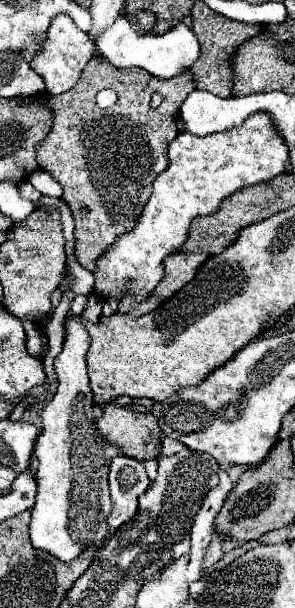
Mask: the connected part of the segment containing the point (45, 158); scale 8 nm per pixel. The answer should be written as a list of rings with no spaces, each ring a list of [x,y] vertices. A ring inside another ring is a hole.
[[[95,56],[85,66],[85,72],[81,74],[77,86],[73,86],[69,92],[61,96],[45,94],[43,104],[53,112],[53,126],[47,138],[37,146],[35,156],[39,168],[47,170],[63,186],[61,200],[69,206],[75,220],[75,254],[79,264],[89,272],[95,270],[97,258],[117,240],[117,236],[131,232],[133,224],[137,224],[137,216],[141,216],[151,196],[153,180],[167,168],[167,146],[177,136],[173,116],[179,112],[187,94],[193,92],[195,88],[197,86],[191,70],[173,76],[169,80],[161,80],[157,76],[149,76],[149,72],[141,68],[127,68],[127,70],[111,68],[111,64],[107,64],[105,58]],[[103,88],[111,88],[117,92],[117,102],[105,110],[101,110],[95,104],[95,94],[101,92]],[[155,92],[163,96],[163,102],[159,108],[151,110],[149,102]]]

